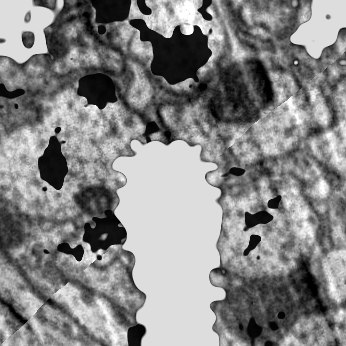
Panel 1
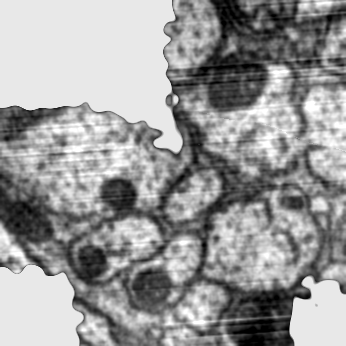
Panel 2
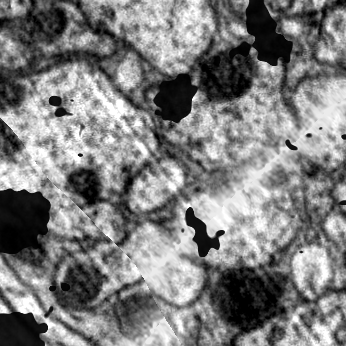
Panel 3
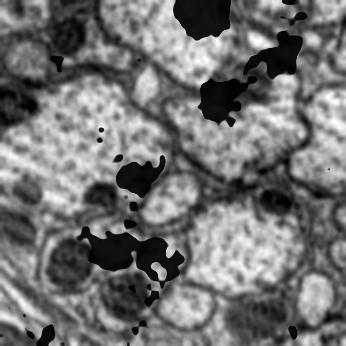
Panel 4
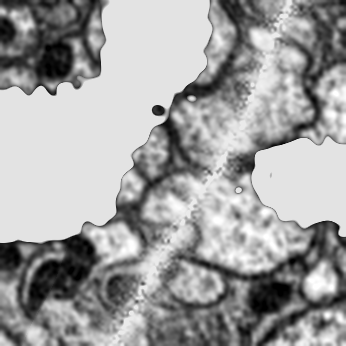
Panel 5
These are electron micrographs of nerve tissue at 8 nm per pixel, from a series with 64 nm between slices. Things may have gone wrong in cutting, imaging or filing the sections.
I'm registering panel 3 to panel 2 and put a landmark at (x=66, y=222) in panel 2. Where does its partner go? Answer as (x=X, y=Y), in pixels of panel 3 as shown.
(x=60, y=243)

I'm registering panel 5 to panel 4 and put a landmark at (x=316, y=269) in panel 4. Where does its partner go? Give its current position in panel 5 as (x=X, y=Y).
(x=328, y=246)

